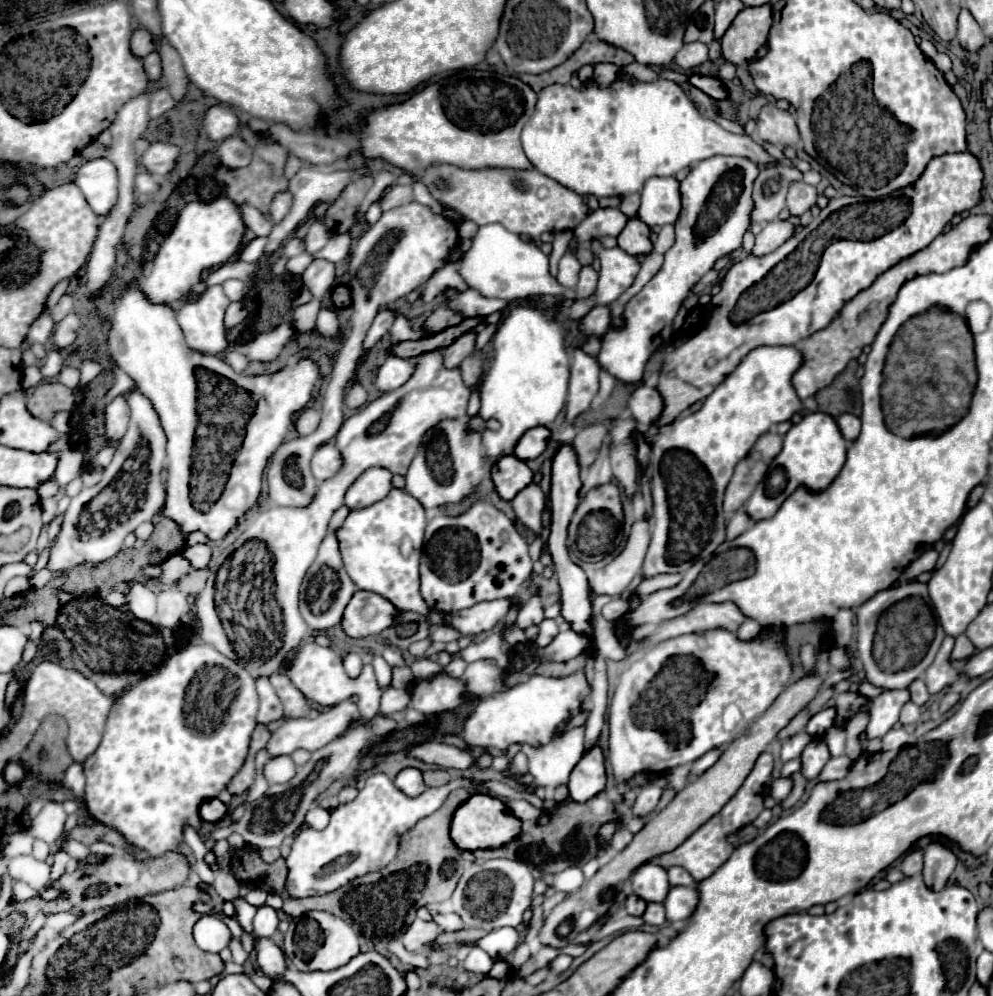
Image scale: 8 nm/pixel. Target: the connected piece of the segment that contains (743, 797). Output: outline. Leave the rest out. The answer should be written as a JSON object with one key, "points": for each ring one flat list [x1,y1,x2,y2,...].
{"points":[[761,753,751,769,751,773,747,775,745,783,739,787,737,795,717,813,713,815,703,827,699,827,683,845,679,845,675,851,661,855,661,859,657,859,657,865,661,865,663,869,669,869,673,865,679,865,683,869,687,869,695,881,703,881,705,877,709,877,713,871,717,871,733,853,733,845,727,841,727,837,731,833,737,833,741,827,749,825,751,821,755,821,755,817,763,811,763,799,765,799,765,785,771,779,771,771,773,771,773,757,771,753]]}

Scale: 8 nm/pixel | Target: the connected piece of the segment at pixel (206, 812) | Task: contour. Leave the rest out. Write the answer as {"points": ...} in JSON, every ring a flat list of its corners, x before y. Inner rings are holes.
{"points":[[211,799,211,801,205,801,205,803,201,805,201,817,203,817,205,821,217,823,217,821,221,821,225,815,227,815,227,807,225,807,219,799]]}

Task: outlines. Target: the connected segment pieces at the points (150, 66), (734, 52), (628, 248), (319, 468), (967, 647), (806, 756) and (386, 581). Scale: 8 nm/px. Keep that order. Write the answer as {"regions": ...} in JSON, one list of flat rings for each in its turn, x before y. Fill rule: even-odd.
{"regions":[[[153,51,149,53,145,59,143,59,143,67,145,67,145,73,149,75,149,79,157,81,161,77,161,61,159,61,159,53]],[[771,5,745,7,721,37,721,55,733,65,743,65,755,57,757,49,767,41,771,29]],[[631,217,625,225,625,229,617,237,619,247,629,253,629,255,641,255,641,253,651,253,653,245,649,241,649,227,639,219]],[[331,443,321,445,311,461,311,469,317,481,325,481,329,477,333,477,333,473,337,473,337,469,341,469,341,453,337,453,337,447]],[[959,635,955,639,955,647,953,647,953,653,951,653,951,659,969,659,971,655,975,653,975,647,973,643,967,639,967,635]],[[813,737,809,745,801,753,801,775,811,779,817,779,825,763,831,759,831,753,827,749,825,737]],[[391,489,389,497,373,503,371,507,351,511,335,535,339,539,345,569,353,583,359,589,383,595,399,611,427,615,429,607,419,595,419,557,425,523,425,509,403,489]]]}

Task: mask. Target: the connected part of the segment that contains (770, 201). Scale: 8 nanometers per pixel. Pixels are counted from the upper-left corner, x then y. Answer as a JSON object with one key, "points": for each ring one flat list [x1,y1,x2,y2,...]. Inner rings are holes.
{"points":[[775,167,761,169,757,181,753,181,753,223,769,223,775,221,781,209,785,207,785,195,791,181,799,181,801,171,797,167]]}

